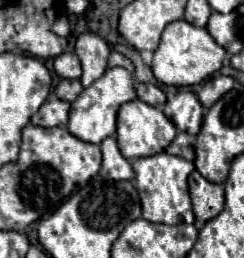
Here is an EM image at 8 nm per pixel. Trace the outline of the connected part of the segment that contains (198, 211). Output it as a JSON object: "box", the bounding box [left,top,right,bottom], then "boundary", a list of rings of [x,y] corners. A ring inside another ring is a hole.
{"box":[188,172,224,222],"boundary":[[[192,172],[188,176],[190,198],[194,204],[194,214],[198,222],[206,222],[218,216],[224,208],[224,188],[220,184],[208,182],[200,172]]]}

